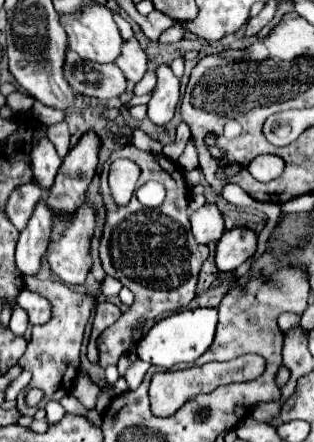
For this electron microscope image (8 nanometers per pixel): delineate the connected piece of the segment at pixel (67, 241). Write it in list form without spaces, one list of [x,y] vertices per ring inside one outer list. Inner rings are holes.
[[[85,201],[77,213],[73,223],[63,223],[59,217],[53,219],[53,231],[51,231],[51,241],[47,247],[47,261],[51,265],[51,271],[65,283],[69,285],[81,285],[91,271],[91,257],[89,257],[89,239],[93,235],[95,227],[95,211],[91,209],[89,201]]]

